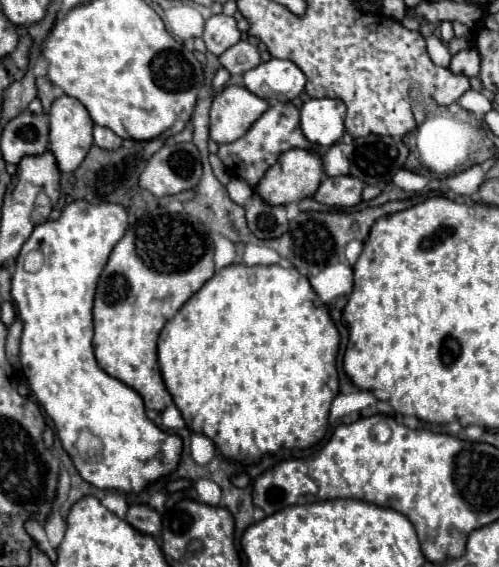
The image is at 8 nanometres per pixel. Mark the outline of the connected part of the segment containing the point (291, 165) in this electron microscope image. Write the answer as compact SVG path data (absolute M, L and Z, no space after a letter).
M295 148L295 150L289 150L289 152L279 156L279 162L265 172L265 176L259 180L259 184L255 186L253 192L267 206L285 206L285 204L301 202L303 198L313 196L323 178L325 178L325 174L323 174L321 156L315 154L315 152L309 152L309 150Z

